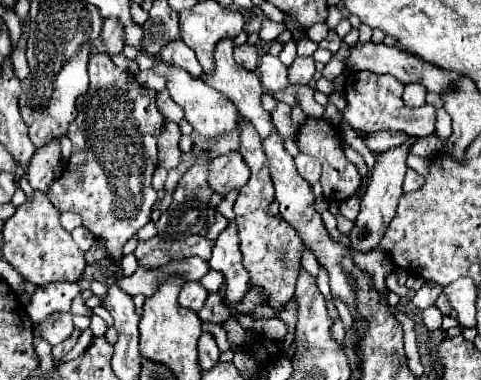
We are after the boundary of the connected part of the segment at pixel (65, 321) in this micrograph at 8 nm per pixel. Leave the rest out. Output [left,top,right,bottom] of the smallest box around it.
[33,314,73,346]

